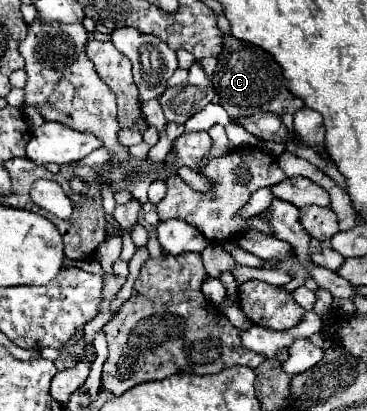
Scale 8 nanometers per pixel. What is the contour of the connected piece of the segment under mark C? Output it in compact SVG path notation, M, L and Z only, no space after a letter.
M224 34L224 50L218 56L218 66L212 78L218 104L224 106L224 110L230 114L232 124L238 124L238 118L242 116L254 116L254 114L294 114L296 110L304 108L304 102L294 96L282 80L282 68L274 60L272 54L264 52L262 48L236 40L230 34Z

